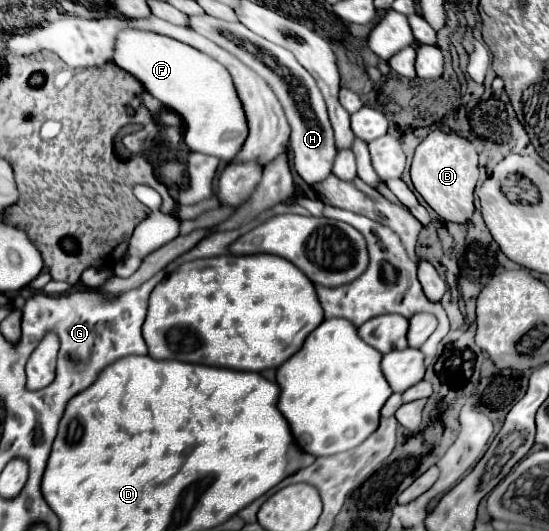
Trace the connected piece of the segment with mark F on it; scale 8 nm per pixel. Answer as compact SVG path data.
M125 30L117 38L113 62L135 76L165 108L181 116L185 144L191 152L217 156L225 162L235 158L247 138L247 120L243 118L243 106L239 106L231 74L217 60L175 38L145 30Z

